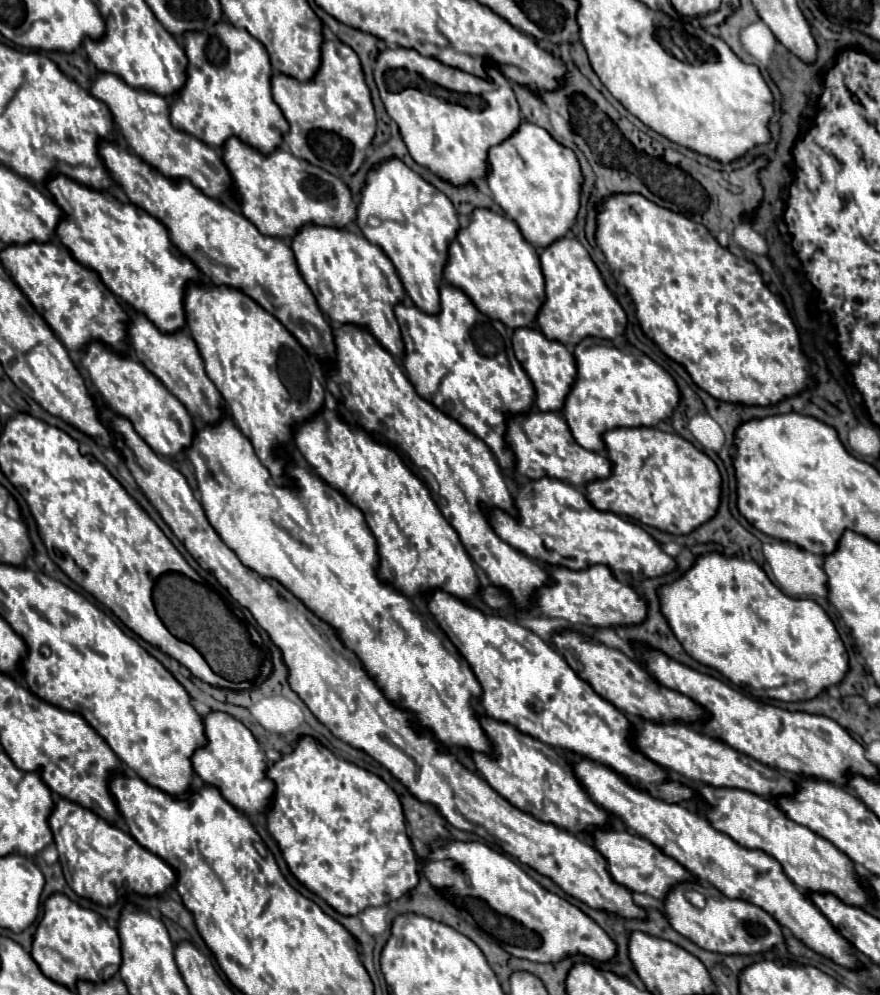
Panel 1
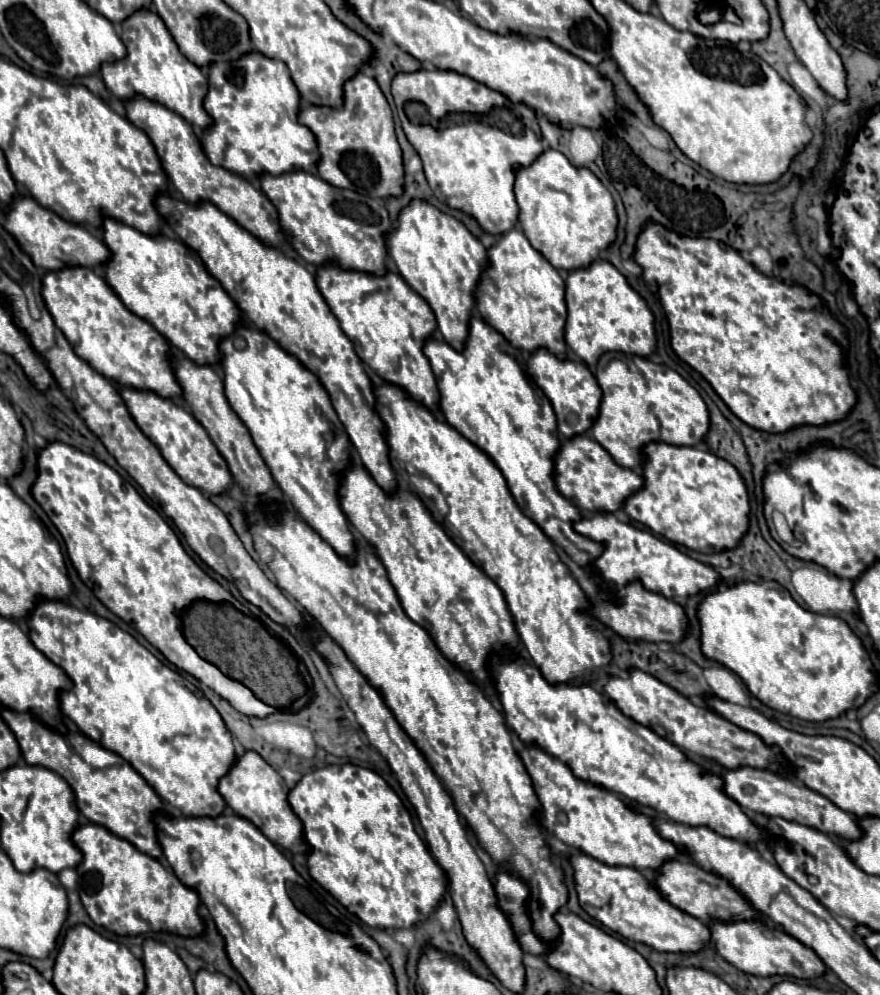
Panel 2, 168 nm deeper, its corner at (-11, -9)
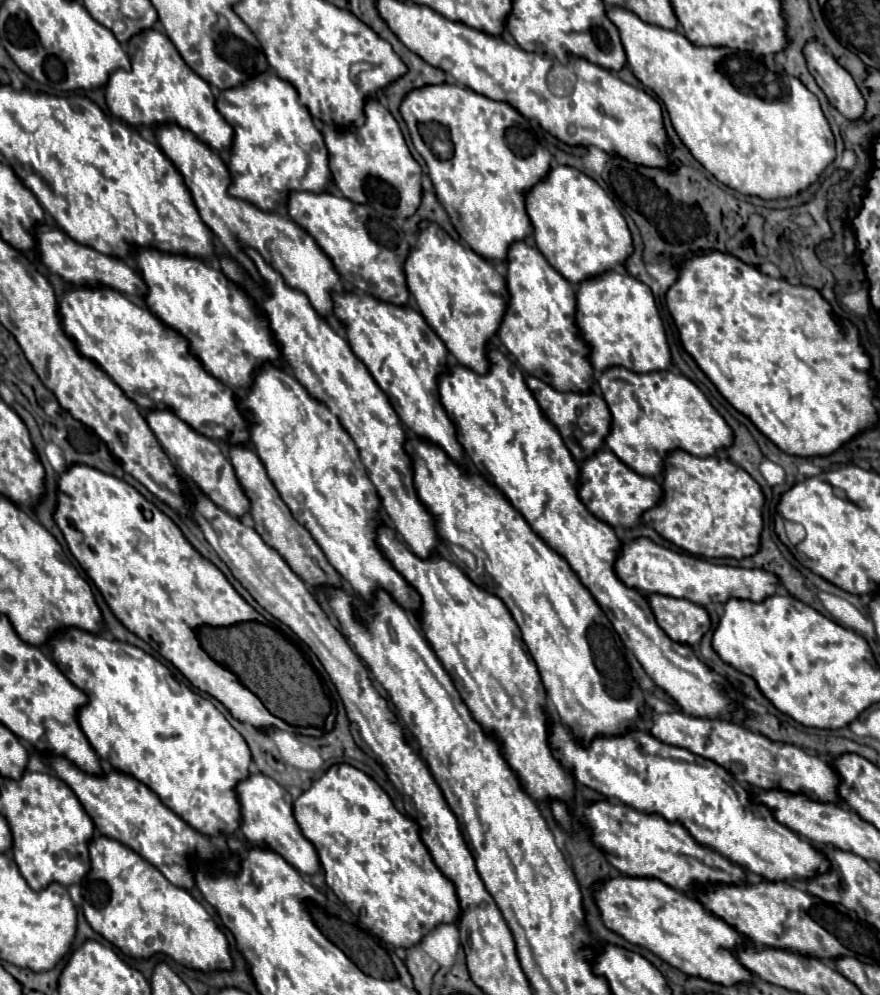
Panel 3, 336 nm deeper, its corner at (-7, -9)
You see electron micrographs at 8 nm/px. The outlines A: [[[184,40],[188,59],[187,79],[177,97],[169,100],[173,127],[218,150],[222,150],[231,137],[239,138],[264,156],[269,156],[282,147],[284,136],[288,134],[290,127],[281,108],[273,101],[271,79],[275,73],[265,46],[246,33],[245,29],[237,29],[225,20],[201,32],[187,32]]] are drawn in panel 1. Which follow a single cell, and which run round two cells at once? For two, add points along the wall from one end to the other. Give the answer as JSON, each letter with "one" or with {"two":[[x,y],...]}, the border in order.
{"A":"one"}

